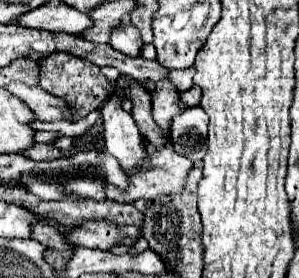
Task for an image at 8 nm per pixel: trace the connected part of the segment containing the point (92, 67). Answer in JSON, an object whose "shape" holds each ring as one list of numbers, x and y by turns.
{"shape":[[54,52,50,56,46,56,46,62,42,62,42,74,40,74,40,88,44,88,46,92,64,98,74,110,78,118,84,118,88,112,98,110,102,106,102,102,106,102,106,98,112,96,114,92,114,80,108,80,102,72,100,66,78,58,74,54,68,52]]}

